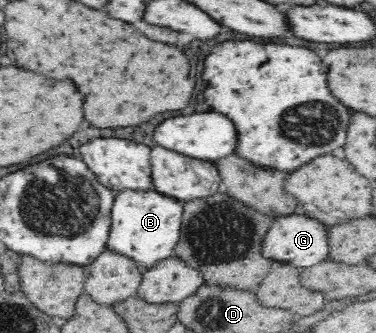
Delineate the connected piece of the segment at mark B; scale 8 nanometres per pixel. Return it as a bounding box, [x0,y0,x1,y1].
[108,190,184,270]

